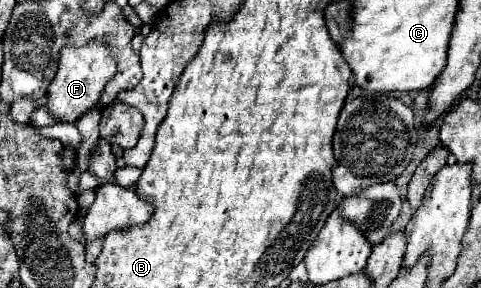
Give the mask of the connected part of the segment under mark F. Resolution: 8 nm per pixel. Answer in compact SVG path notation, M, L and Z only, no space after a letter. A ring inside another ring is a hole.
M89 41L83 49L63 49L59 57L59 69L47 91L47 109L59 123L75 123L99 101L103 87L115 75L115 59L103 41Z

